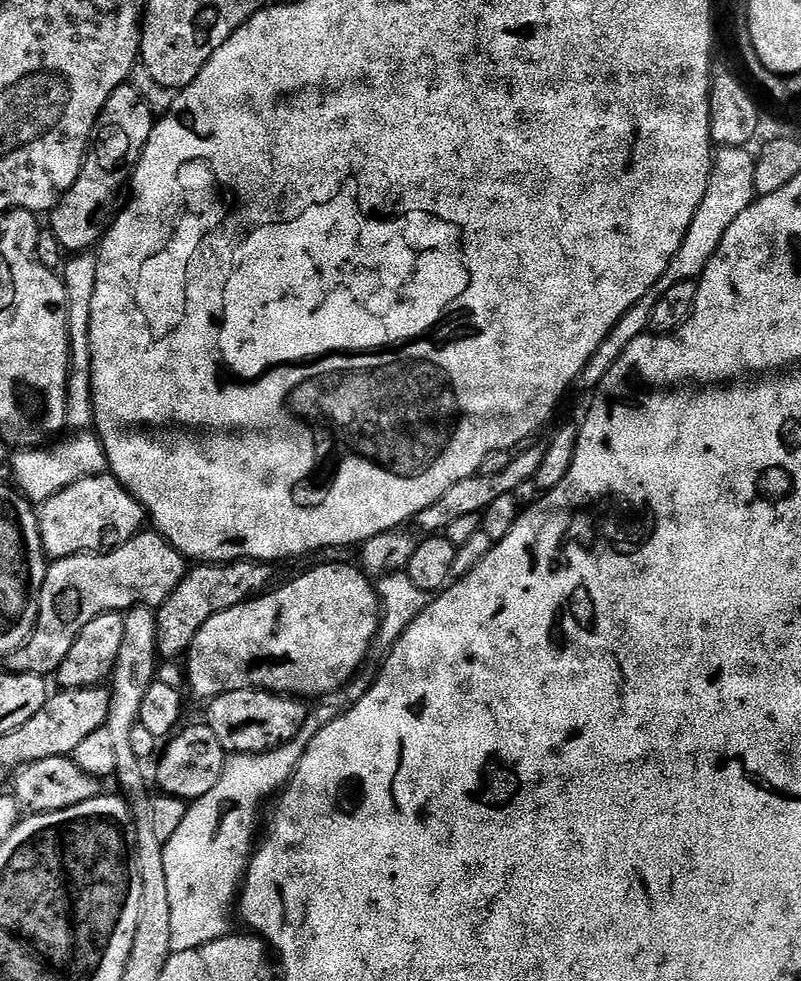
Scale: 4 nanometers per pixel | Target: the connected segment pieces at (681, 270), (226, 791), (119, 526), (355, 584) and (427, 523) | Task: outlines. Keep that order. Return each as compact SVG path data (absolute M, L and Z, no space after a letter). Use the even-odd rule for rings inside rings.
M717 147L715 149L706 195L702 197L702 206L698 206L698 210L694 214L694 222L690 222L690 230L686 230L686 238L682 238L682 246L678 246L678 254L674 254L670 266L666 266L666 274L662 274L662 278L658 278L656 285L638 303L630 306L630 310L626 310L626 314L622 314L622 318L618 318L614 330L610 330L606 334L602 346L598 346L598 350L594 350L590 362L586 362L578 381L578 388L581 388L582 391L588 392L587 394L595 393L606 378L608 371L612 369L612 364L618 362L618 358L622 358L626 346L630 346L630 342L634 342L634 338L645 335L649 331L648 323L650 314L654 310L654 302L658 302L658 298L662 298L662 294L666 294L666 290L678 286L678 282L699 278L706 270L710 258L714 258L714 250L718 250L722 238L726 235L726 230L730 230L730 226L736 221L738 214L742 214L742 210L746 210L752 205L753 200L757 199L754 190L756 157L751 151L749 153L748 151L747 147Z
M324 702L321 708L313 707L308 718L300 728L300 733L290 742L280 744L268 752L254 754L232 754L224 761L224 773L218 778L218 786L210 790L202 798L191 801L188 805L186 819L182 826L164 844L164 861L166 862L166 887L170 898L170 946L173 952L182 950L198 950L198 946L206 946L210 942L229 935L228 911L233 911L234 901L242 887L244 873L248 870L248 862L252 858L254 845L258 840L256 823L260 820L260 803L267 796L275 797L292 779L292 772L298 766L302 754L309 742L320 733L334 718L341 714L339 707Z
M111 474L82 478L39 505L40 537L45 557L61 560L83 552L110 552L130 542L145 527L146 513L140 502Z
M355 563L348 564L316 564L315 567L309 568L307 570L301 571L301 576L296 576L293 578L289 584L284 584L279 588L279 586L273 587L271 590L265 591L263 594L247 600L244 604L239 604L238 606L234 606L230 610L226 610L225 612L219 612L218 614L214 614L210 618L210 622L206 622L206 626L202 626L202 630L198 630L198 634L194 638L194 642L190 645L186 653L186 661L188 660L188 684L192 687L192 692L197 696L198 699L204 700L203 702L211 701L214 696L221 696L222 694L226 694L227 692L233 692L234 690L246 690L247 688L258 688L261 692L274 692L277 694L287 694L293 698L309 698L308 696L324 696L320 698L328 698L331 692L339 693L341 689L343 689L344 685L348 683L349 680L352 679L353 676L356 675L357 672L360 671L361 668L364 667L364 659L368 657L368 651L370 650L370 646L372 645L372 640L376 637L376 631L378 630L378 626L380 625L380 599L376 597L376 590L373 584L373 581L369 579L369 577L365 576L363 571Z
M540 446L527 448L520 450L525 452L517 451L510 466L506 466L506 470L498 470L498 474L477 472L470 478L462 478L462 482L454 482L454 486L450 486L450 490L446 490L446 494L442 494L442 498L434 502L434 506L426 506L426 510L415 516L414 524L421 528L421 533L443 534L456 519L462 518L465 514L483 514L486 506L490 506L490 502L495 502L497 498L502 498L502 494L512 494L514 490L518 490L518 486L522 486L522 482L535 480L538 466L542 466L544 449Z

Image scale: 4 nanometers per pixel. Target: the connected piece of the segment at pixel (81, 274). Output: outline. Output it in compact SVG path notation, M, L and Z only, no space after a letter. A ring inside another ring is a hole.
M76 254L63 265L62 279L68 303L68 341L72 355L72 367L68 377L68 407L71 415L92 415L92 351L90 350L90 302L94 302L94 286L98 282L97 257L92 254Z

